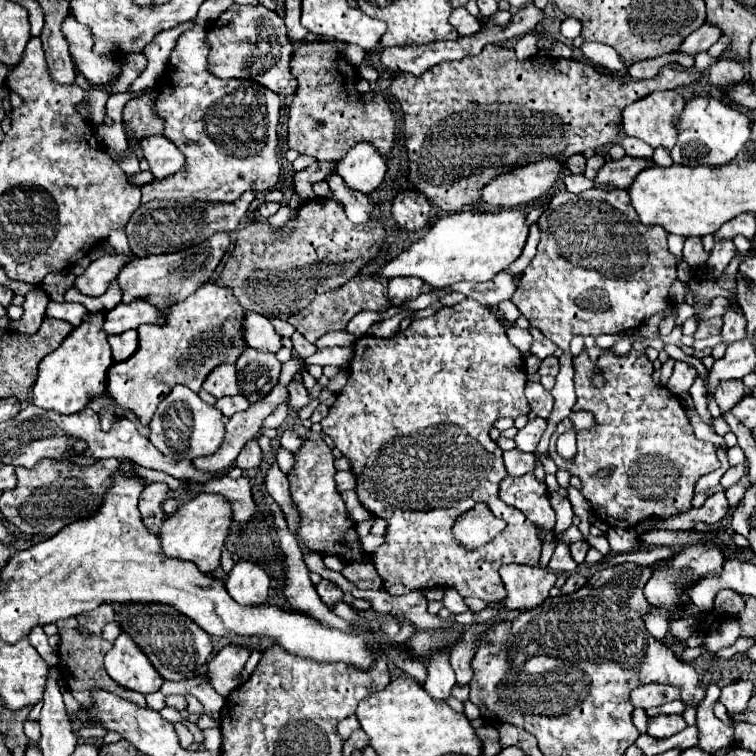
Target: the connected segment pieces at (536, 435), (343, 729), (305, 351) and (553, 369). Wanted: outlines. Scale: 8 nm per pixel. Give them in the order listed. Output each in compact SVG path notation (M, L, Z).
M534 418L530 420L522 430L518 430L514 442L522 452L536 452L538 440L542 436L542 432L546 430L546 420L542 418Z
M352 714L352 716L344 718L344 720L338 724L338 734L340 734L344 740L348 740L348 738L350 738L350 734L352 734L354 730L358 730L358 728L360 728L358 718Z
M294 332L292 334L292 338L290 338L292 341L294 350L302 356L302 358L306 358L306 356L312 356L314 352L316 352L316 346L312 344L312 342L308 342L300 332Z
M550 356L550 358L544 358L542 360L542 364L540 364L540 376L546 376L546 374L550 374L550 376L556 376L558 374L558 358L554 358L554 356Z

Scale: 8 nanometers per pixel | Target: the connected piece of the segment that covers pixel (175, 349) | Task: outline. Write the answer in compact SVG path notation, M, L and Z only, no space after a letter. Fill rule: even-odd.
M206 282L184 302L178 302L168 310L164 326L140 326L138 350L128 360L110 366L106 372L106 396L112 398L114 404L98 412L102 430L108 432L114 420L122 416L116 408L130 410L140 424L146 426L152 420L156 406L176 384L184 384L192 392L198 392L210 370L222 362L234 364L246 350L242 348L242 312L244 310L234 300L230 288L218 288L214 282Z

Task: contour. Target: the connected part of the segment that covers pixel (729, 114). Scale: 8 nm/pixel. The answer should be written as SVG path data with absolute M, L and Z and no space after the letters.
M698 96L690 98L684 110L674 118L674 126L678 130L676 146L672 148L670 156L674 164L684 166L700 166L700 164L726 164L734 160L734 156L744 148L746 140L750 138L750 120L744 112L724 104L720 98L714 96Z

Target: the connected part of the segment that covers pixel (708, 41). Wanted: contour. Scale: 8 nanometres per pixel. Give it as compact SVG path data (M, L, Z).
M702 24L696 32L692 32L686 38L686 44L682 44L680 52L688 52L688 54L698 54L702 50L708 50L712 44L718 42L718 38L722 36L722 30L714 24Z

